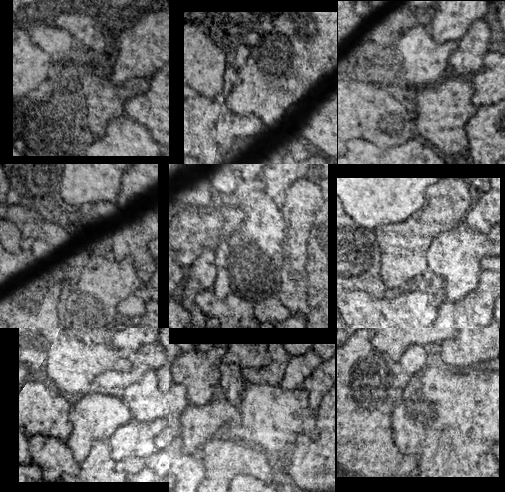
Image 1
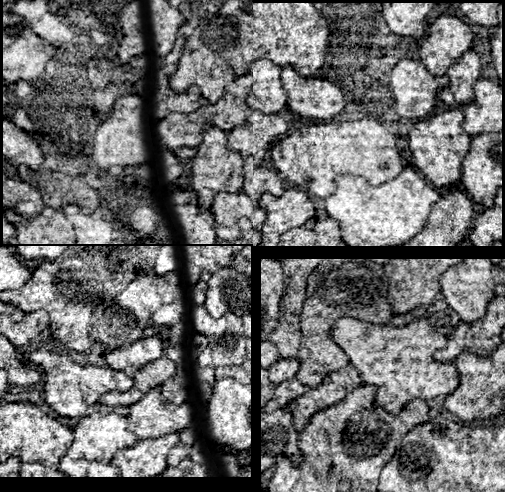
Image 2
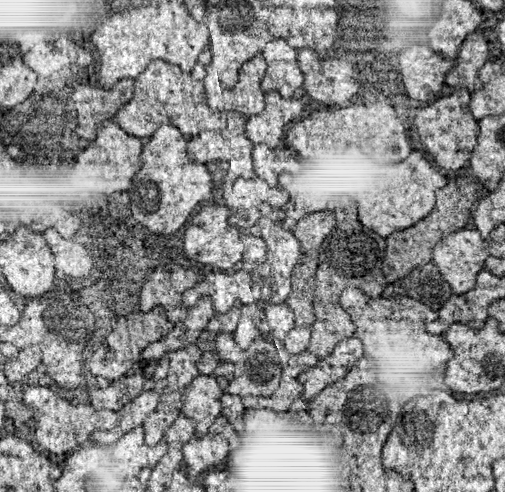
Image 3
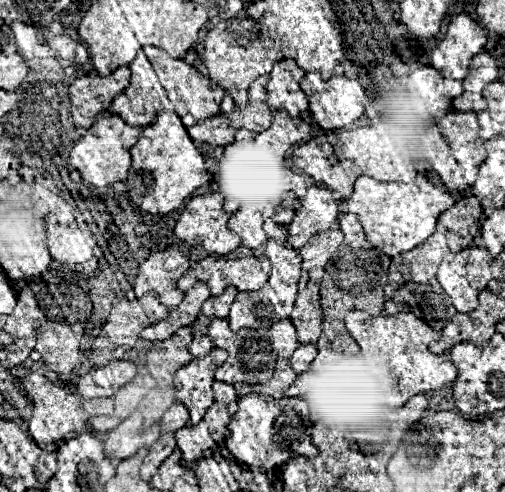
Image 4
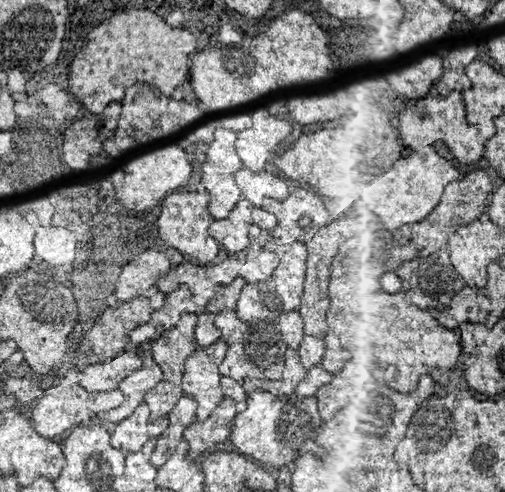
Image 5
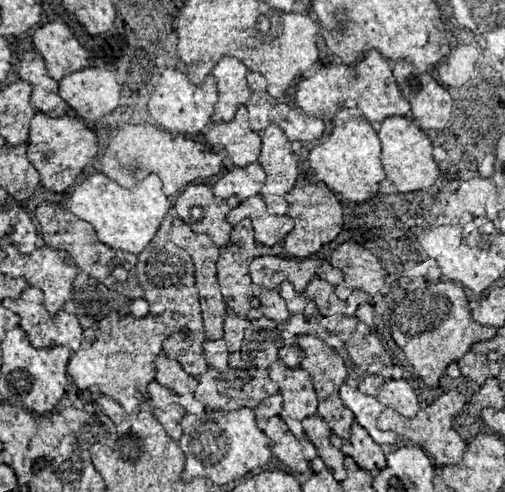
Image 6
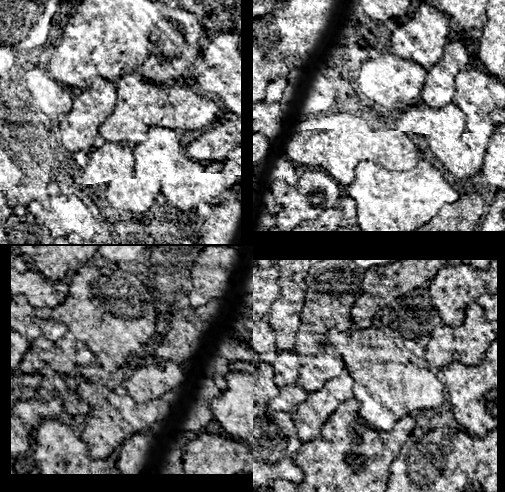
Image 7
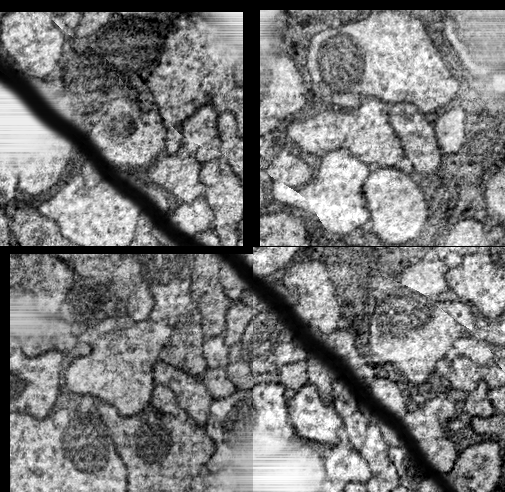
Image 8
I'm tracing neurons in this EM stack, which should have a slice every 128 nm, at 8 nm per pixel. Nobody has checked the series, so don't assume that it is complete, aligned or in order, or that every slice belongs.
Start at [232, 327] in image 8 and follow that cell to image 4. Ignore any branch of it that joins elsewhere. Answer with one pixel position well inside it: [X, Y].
[285, 341]

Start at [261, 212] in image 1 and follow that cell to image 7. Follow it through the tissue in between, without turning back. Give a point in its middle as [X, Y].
[263, 289]

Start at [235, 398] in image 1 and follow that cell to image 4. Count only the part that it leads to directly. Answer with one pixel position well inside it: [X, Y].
[224, 394]

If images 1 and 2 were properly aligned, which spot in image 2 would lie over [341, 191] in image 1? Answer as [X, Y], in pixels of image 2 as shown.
[337, 215]

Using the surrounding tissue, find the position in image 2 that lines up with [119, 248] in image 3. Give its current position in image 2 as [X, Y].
[143, 225]

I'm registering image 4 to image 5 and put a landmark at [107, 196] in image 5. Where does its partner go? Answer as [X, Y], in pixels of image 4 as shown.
[126, 201]

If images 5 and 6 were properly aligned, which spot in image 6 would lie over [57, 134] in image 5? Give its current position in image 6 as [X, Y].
[455, 88]

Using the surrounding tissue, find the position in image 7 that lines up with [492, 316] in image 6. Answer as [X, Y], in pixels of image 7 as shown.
[39, 295]

